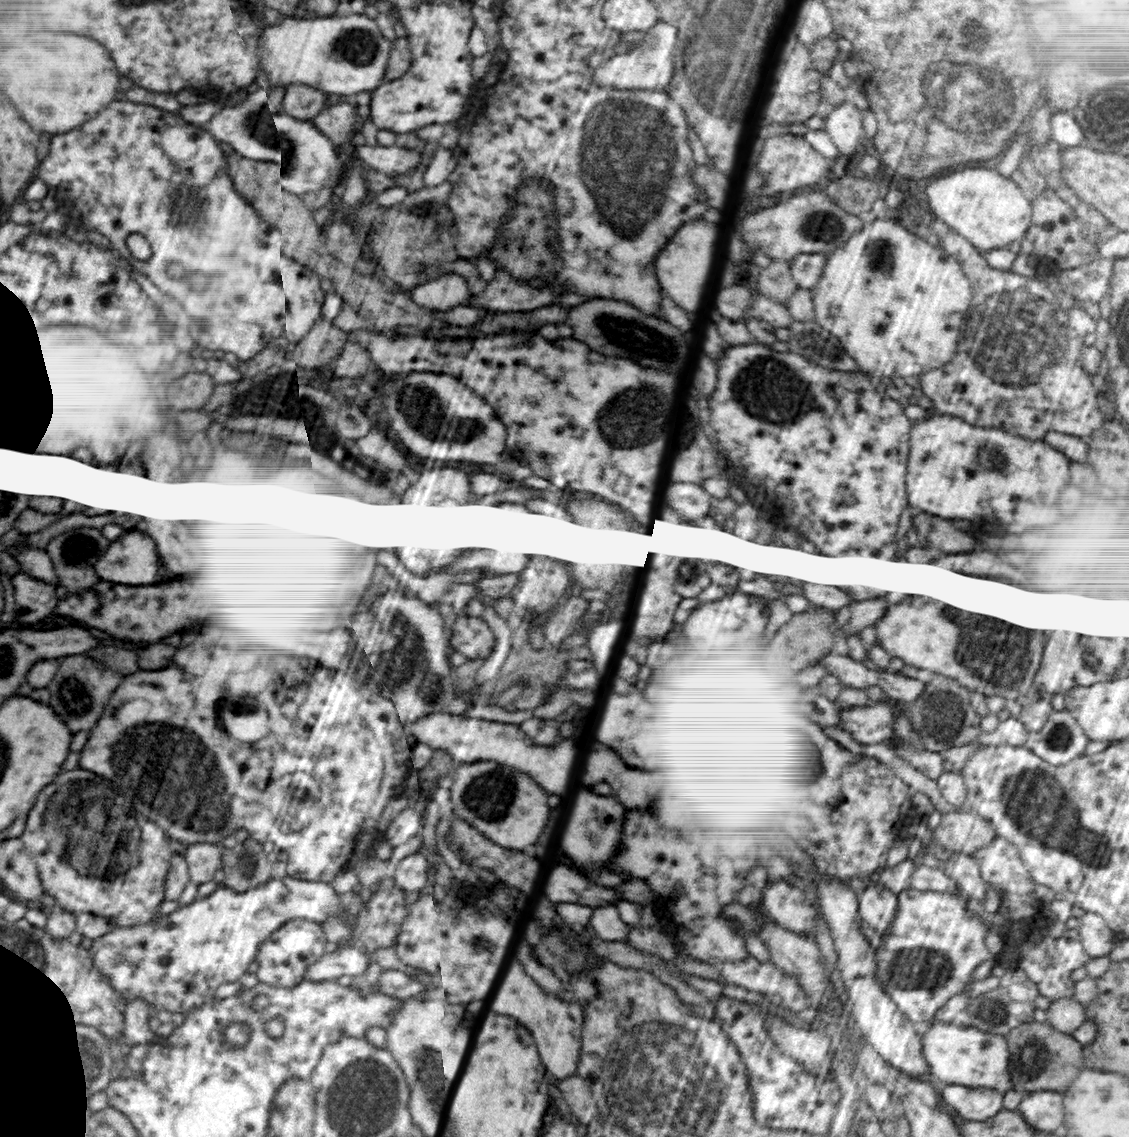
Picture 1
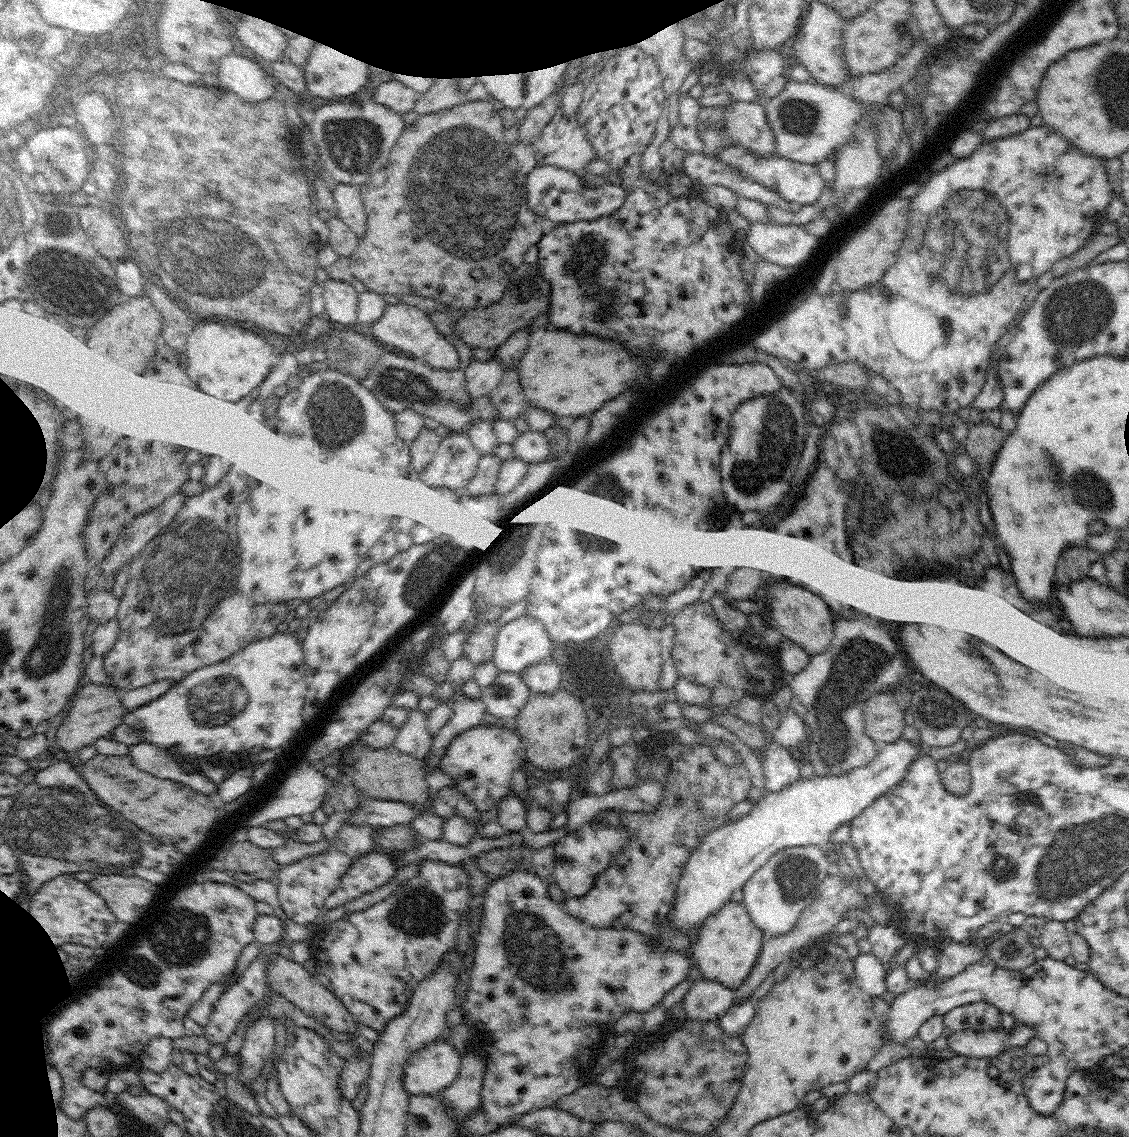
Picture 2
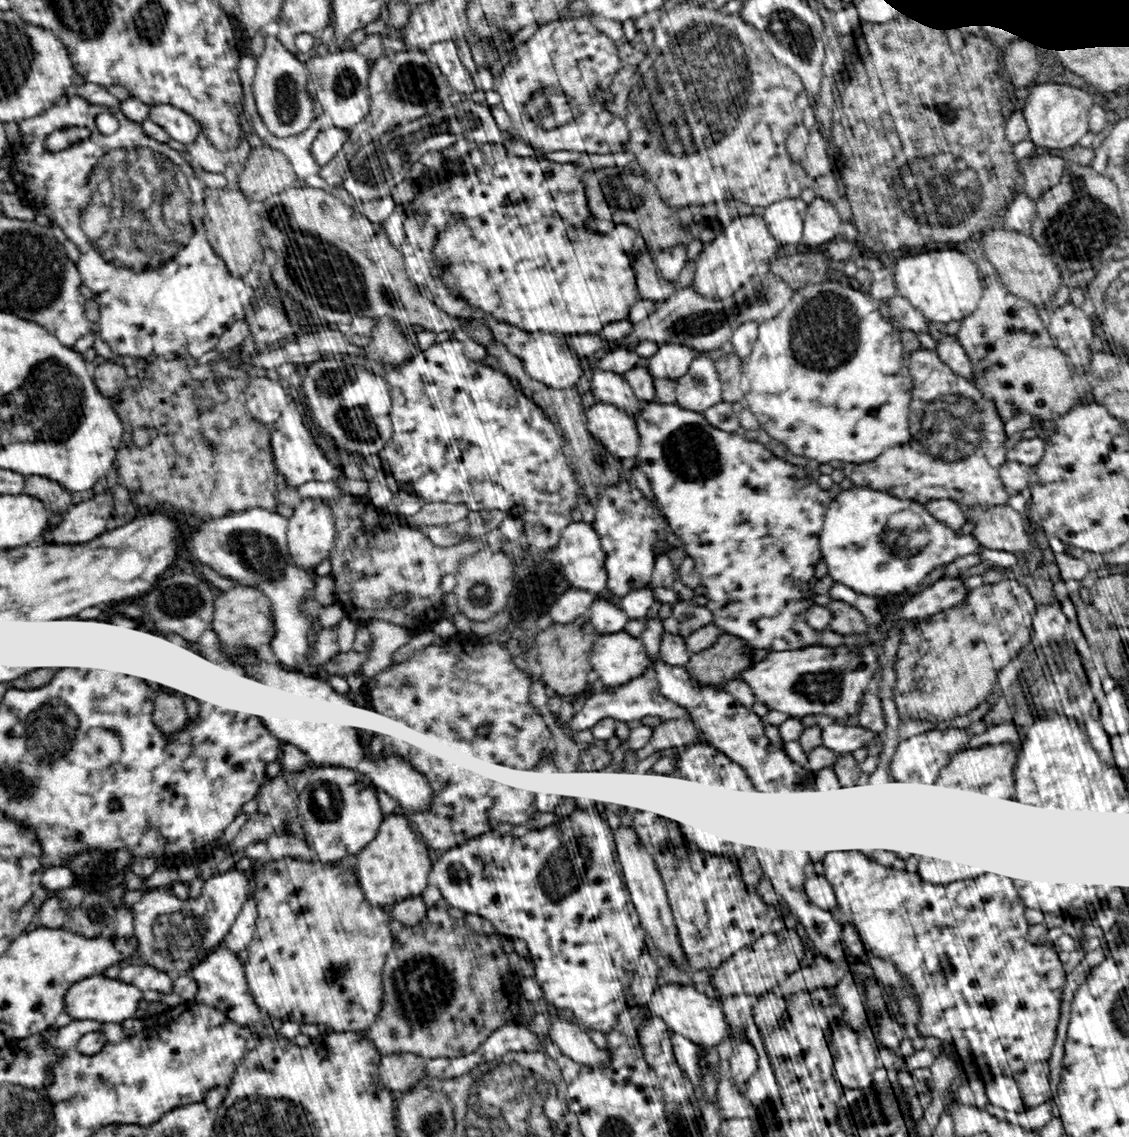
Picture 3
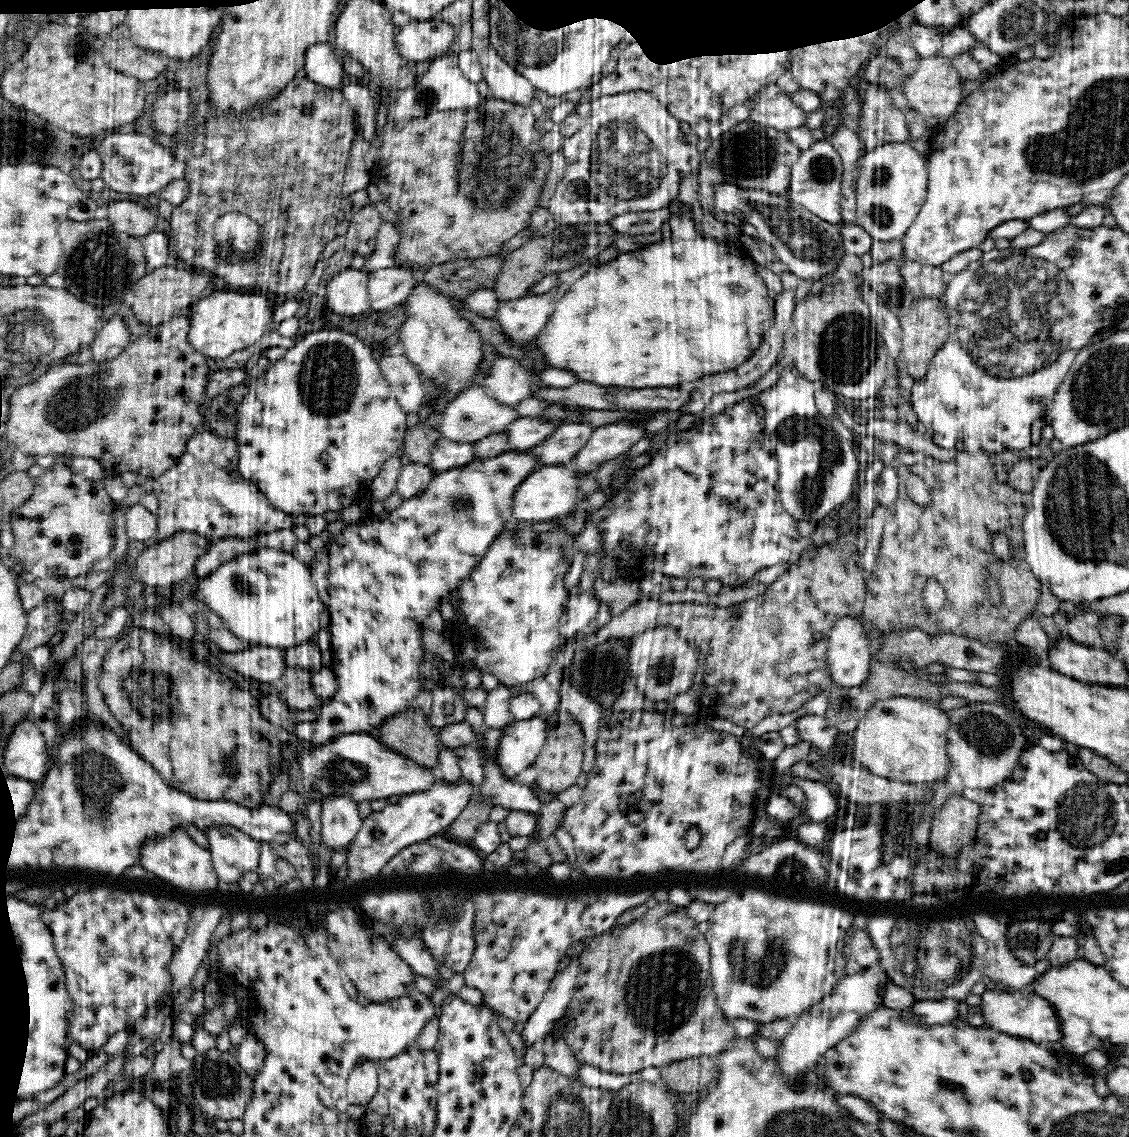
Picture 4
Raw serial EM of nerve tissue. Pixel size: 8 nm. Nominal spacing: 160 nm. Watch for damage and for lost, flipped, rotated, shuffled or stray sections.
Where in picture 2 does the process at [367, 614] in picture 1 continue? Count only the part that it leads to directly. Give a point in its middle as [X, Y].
[883, 720]

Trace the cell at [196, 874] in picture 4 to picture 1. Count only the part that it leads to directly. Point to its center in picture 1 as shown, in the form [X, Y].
[1110, 712]

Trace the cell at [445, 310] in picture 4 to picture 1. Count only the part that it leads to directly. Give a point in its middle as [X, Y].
[788, 162]

